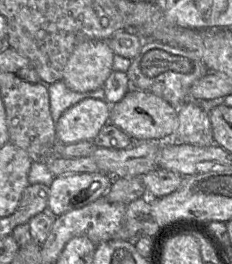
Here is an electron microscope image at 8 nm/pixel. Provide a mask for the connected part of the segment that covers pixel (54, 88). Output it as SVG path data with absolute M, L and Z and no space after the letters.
M57 81L47 85L47 88L50 113L55 124L67 109L86 98L105 100L103 87L95 91L80 93L70 90L63 81Z

